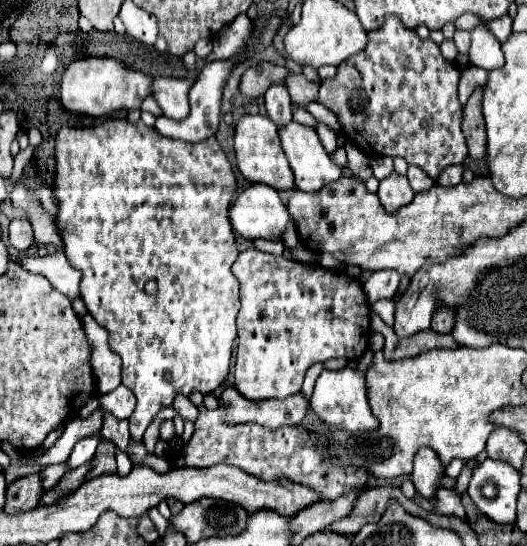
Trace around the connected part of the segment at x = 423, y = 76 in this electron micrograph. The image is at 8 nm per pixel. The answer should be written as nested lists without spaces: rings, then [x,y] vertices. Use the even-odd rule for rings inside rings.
[[[386,17],[382,29],[368,33],[368,45],[356,57],[338,65],[338,73],[324,79],[318,93],[318,103],[330,109],[342,127],[342,133],[354,141],[364,153],[404,157],[410,165],[418,165],[432,179],[438,177],[448,165],[462,165],[468,157],[466,141],[460,129],[462,105],[458,101],[458,77],[456,63],[442,57],[438,45],[428,37],[420,39],[414,29],[402,27],[398,17]]]

